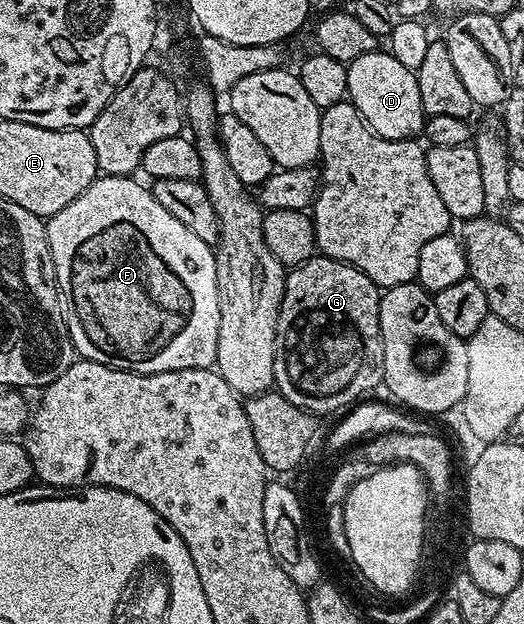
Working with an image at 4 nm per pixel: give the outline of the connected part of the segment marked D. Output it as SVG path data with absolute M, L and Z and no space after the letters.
M374 50L347 63L347 98L361 112L367 127L385 140L415 140L424 133L425 115L415 71L405 68L390 52Z

